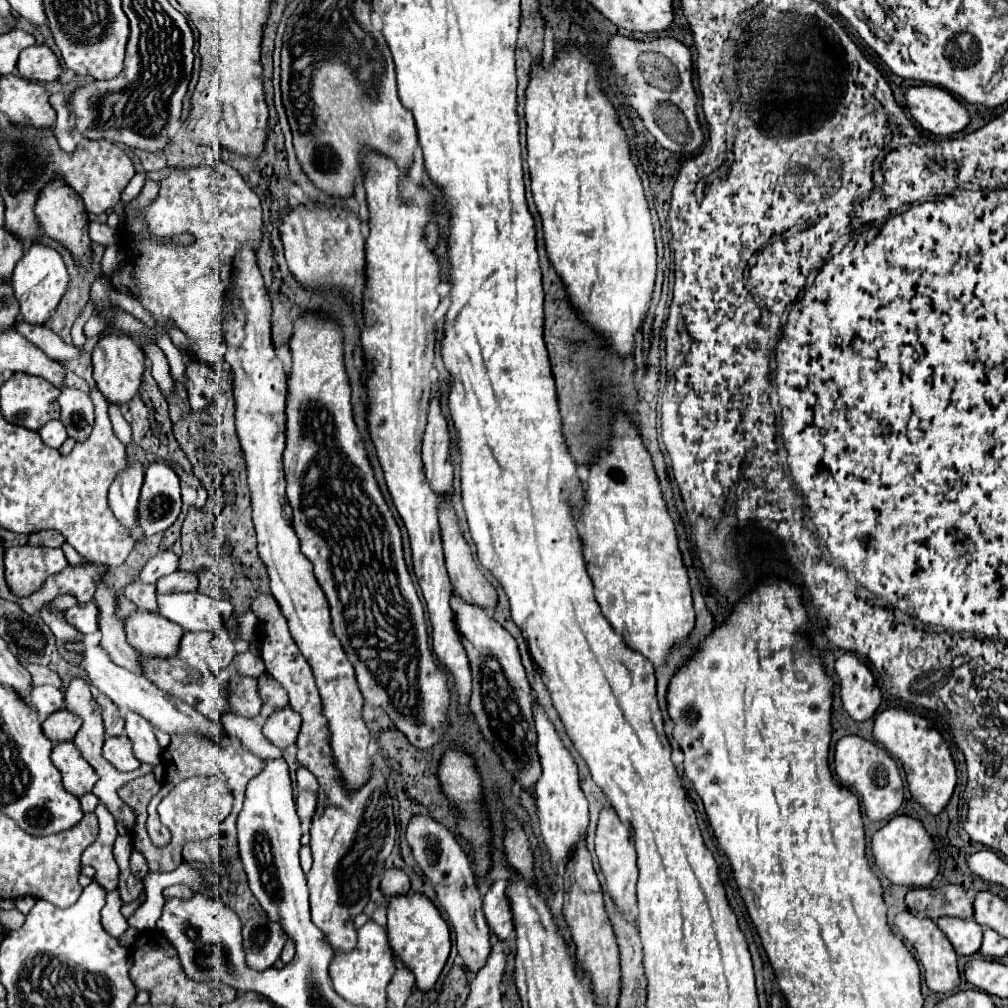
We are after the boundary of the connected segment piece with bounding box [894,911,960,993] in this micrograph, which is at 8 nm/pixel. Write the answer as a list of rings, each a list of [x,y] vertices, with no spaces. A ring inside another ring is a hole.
[[[908,911],[896,915],[894,925],[898,929],[898,933],[902,935],[904,941],[908,941],[914,951],[920,957],[920,963],[924,967],[924,981],[928,985],[930,991],[934,993],[950,993],[960,985],[960,973],[958,973],[958,955],[954,951],[954,947],[948,943],[946,935],[936,927],[936,923],[928,917],[918,917],[912,915]]]

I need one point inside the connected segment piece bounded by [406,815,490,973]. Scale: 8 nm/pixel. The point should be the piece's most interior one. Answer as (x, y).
(439, 855)

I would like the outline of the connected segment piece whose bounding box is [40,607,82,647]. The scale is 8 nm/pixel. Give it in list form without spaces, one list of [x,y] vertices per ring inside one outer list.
[[[44,607],[40,611],[40,617],[48,623],[48,627],[52,629],[52,633],[56,635],[56,645],[58,647],[60,647],[60,639],[82,639],[82,635],[72,625],[66,623],[62,611],[60,613],[52,613],[50,607]]]

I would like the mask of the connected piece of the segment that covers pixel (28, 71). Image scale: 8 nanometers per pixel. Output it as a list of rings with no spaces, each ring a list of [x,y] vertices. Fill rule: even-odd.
[[[32,45],[20,53],[18,71],[24,79],[48,83],[60,77],[62,67],[58,57],[52,53],[48,45]]]

